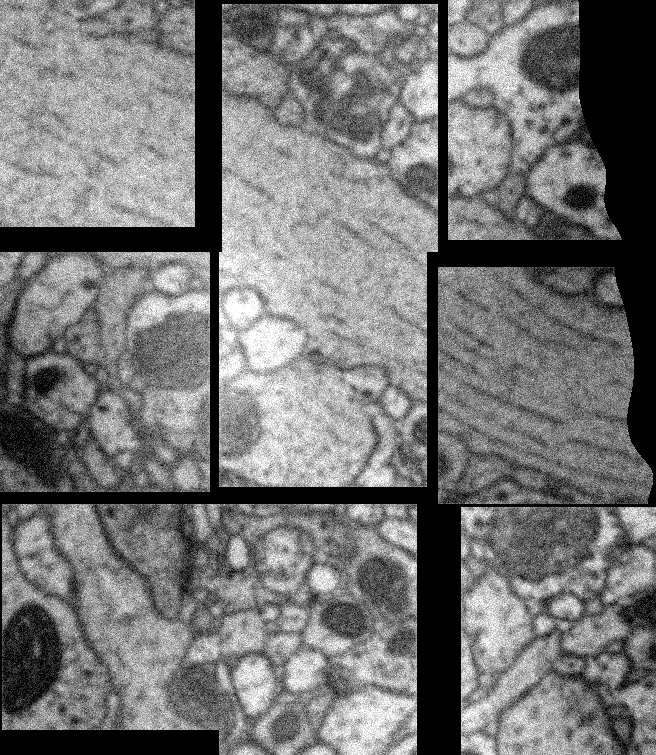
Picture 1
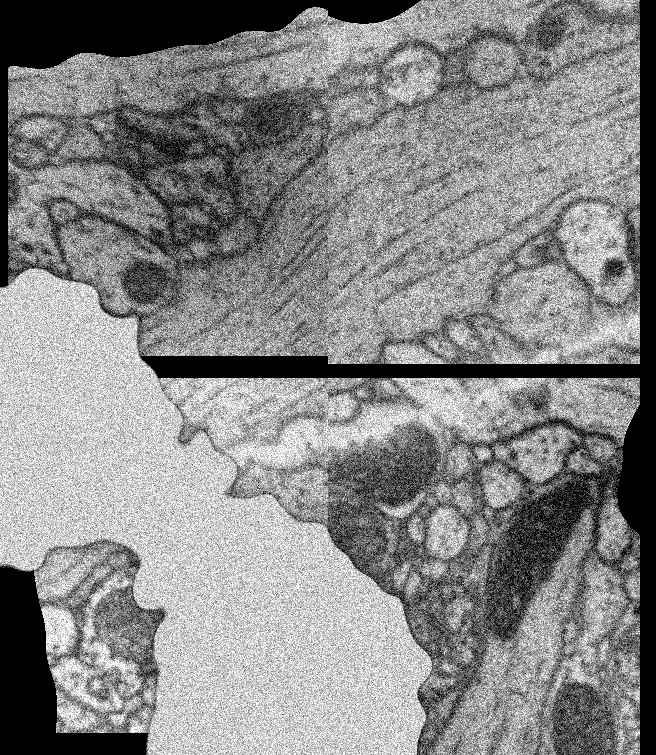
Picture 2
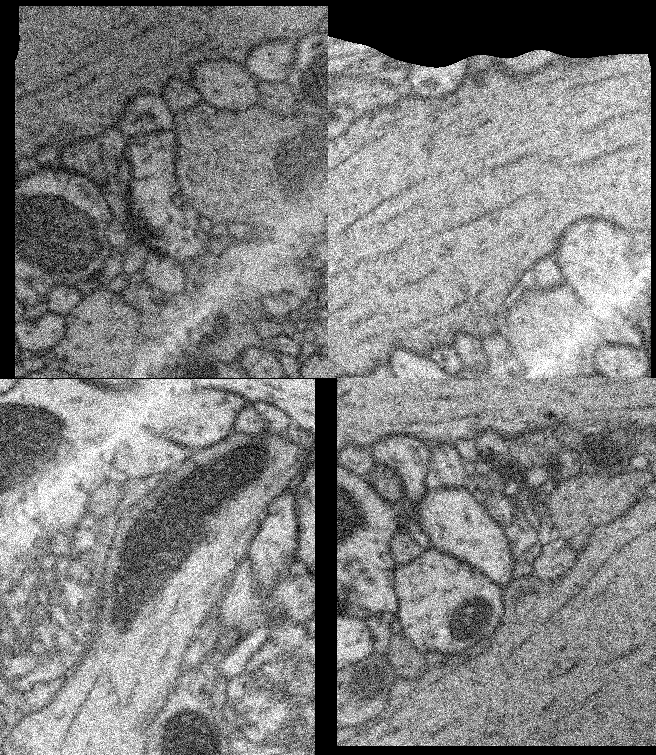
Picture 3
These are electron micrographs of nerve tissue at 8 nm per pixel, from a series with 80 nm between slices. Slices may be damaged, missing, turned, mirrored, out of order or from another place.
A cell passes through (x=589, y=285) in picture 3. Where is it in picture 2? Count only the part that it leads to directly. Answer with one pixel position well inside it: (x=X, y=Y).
(x=595, y=236)

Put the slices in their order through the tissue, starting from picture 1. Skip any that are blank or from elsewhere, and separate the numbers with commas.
1, 2, 3

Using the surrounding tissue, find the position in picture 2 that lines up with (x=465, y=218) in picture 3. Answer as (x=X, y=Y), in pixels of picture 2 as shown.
(x=441, y=210)

